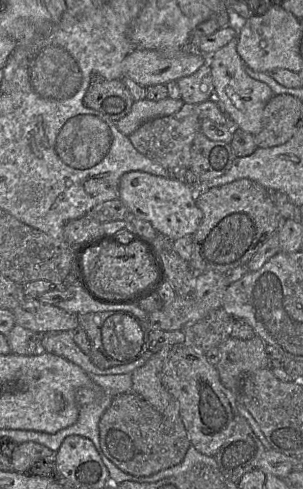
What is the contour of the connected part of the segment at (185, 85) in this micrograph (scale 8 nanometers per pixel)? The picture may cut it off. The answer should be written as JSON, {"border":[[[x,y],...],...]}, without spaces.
{"border":[[[209,63],[195,73],[176,81],[184,103],[198,105],[214,97],[214,84]]]}

